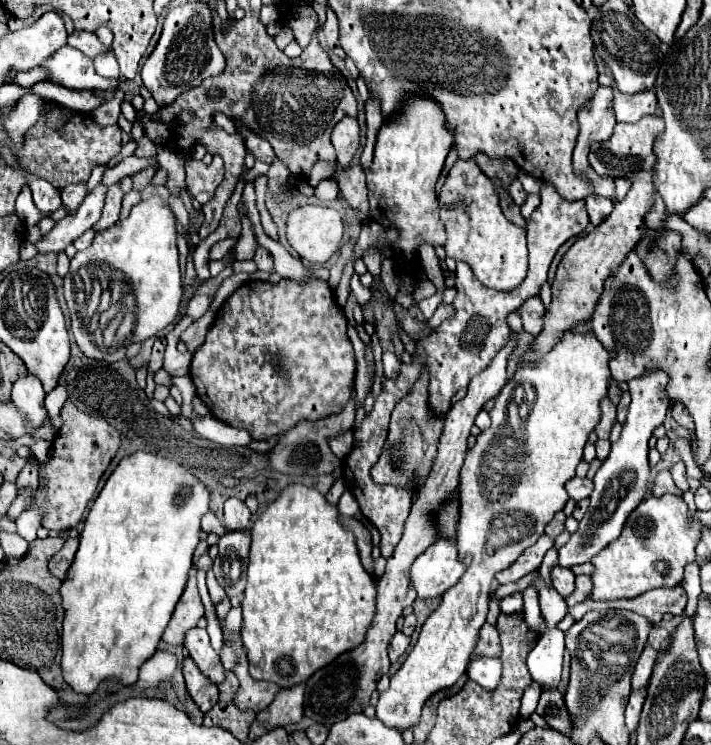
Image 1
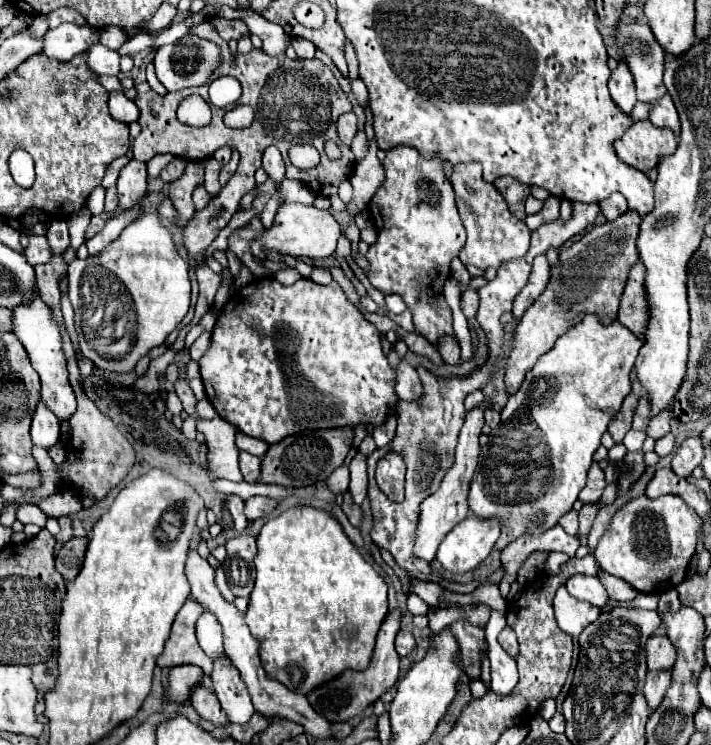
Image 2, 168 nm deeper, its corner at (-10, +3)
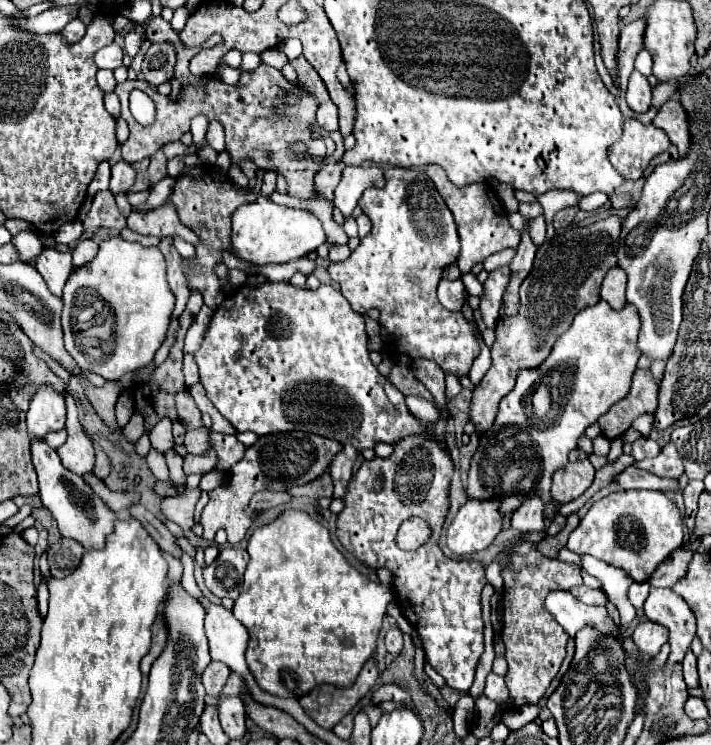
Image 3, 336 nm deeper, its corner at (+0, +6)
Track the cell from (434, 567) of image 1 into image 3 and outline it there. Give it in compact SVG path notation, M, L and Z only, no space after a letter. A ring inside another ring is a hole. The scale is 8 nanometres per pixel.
M469 499L453 519L447 531L447 547L465 557L487 549L503 527L499 499Z

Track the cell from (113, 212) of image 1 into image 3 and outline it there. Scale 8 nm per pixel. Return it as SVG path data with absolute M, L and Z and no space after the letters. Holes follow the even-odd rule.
M119 161L111 167L111 193L127 193L135 183L135 171L127 161Z

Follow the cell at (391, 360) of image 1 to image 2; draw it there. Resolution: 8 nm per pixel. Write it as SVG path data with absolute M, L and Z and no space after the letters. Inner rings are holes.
M401 360L399 366L395 368L395 374L397 374L397 384L395 384L395 392L401 400L413 400L415 396L419 396L423 390L421 390L421 382L419 382L419 376L415 372L415 368Z

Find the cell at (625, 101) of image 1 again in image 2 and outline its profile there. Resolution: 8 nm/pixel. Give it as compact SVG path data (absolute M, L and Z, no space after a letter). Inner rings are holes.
M665 94L663 98L659 98L657 102L651 104L649 122L653 122L655 126L671 128L675 134L679 134L679 116L677 116L677 110L675 110L669 94Z

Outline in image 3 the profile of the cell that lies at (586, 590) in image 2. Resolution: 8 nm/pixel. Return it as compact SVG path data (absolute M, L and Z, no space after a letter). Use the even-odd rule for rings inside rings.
M585 585L575 587L575 589L571 591L571 595L573 595L575 599L579 599L581 603L585 603L585 605L605 605L605 603L607 603L607 595L605 595L601 589L589 589L589 587L585 587Z

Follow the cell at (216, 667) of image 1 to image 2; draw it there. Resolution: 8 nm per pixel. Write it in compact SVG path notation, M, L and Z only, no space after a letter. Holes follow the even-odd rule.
M227 656L213 658L211 682L229 720L233 724L245 724L255 708L251 704L251 696L247 694L247 686L243 686L243 680L239 678L239 670Z

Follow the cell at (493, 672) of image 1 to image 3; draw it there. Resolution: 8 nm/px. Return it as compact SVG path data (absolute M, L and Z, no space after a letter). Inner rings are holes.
M489 673L489 675L487 675L487 685L485 685L485 695L487 695L489 699L493 699L495 703L501 703L501 707L505 709L505 703L507 703L507 699L509 699L509 689L507 689L503 677Z

